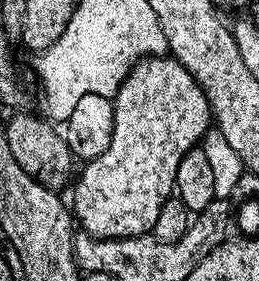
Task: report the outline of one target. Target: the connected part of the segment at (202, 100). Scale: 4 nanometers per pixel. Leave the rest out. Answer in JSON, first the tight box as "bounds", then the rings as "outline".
{"bounds":[71,57,211,239],"outline":[[[172,57],[138,59],[129,68],[113,99],[111,145],[107,145],[99,157],[88,160],[82,166],[85,168],[77,184],[76,179],[72,184],[71,211],[80,230],[95,239],[126,239],[152,232],[159,209],[171,198],[179,161],[192,147],[202,142],[210,127],[211,112],[207,97],[195,77],[183,69],[181,62]]]}

